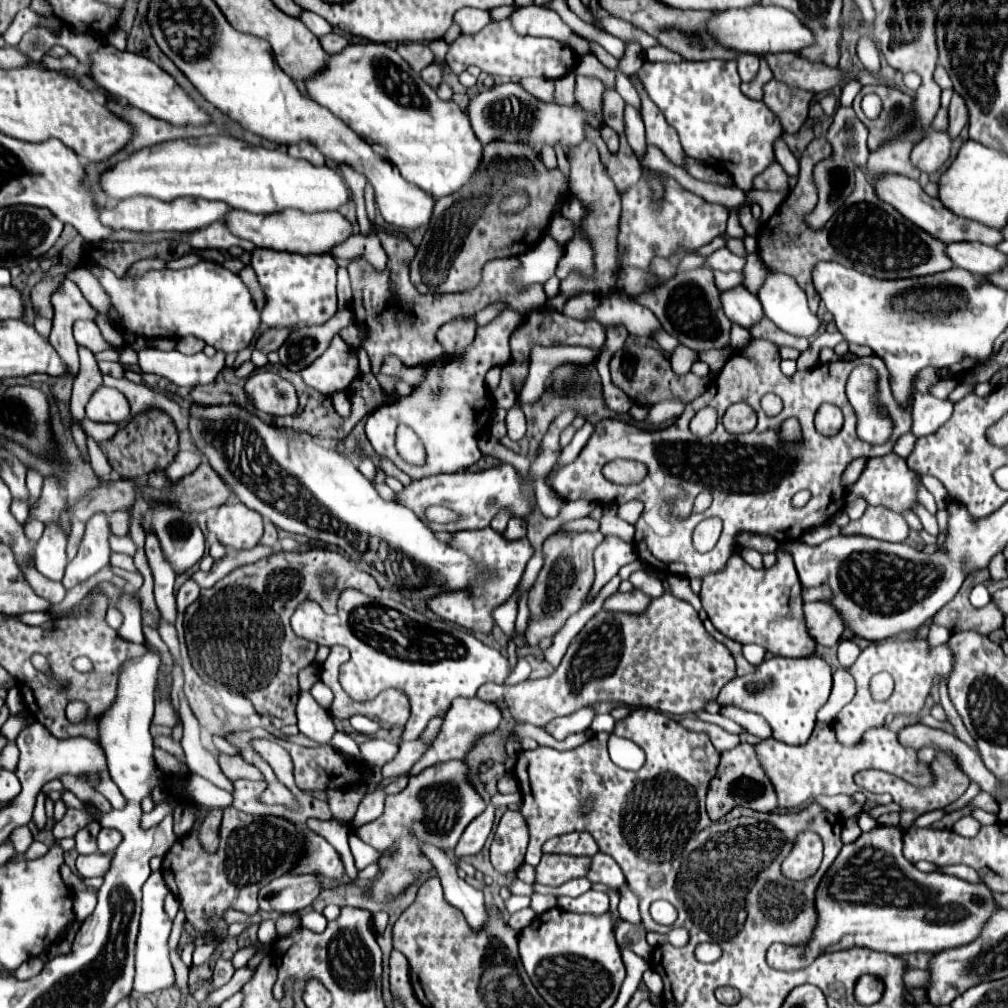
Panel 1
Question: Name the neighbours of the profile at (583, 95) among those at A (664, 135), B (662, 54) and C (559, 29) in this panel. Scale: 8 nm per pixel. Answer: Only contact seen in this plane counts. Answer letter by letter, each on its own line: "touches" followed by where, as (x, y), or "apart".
A: apart
B: apart
C: apart

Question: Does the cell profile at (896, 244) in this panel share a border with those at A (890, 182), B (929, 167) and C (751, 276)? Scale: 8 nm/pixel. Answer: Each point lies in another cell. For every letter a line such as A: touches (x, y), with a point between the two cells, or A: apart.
A: touches (911, 220)
B: apart
C: touches (761, 260)

